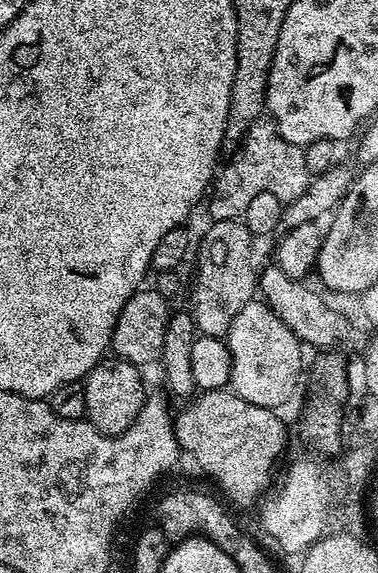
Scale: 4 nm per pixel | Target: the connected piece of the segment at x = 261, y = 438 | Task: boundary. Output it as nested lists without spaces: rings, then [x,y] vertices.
[[[204,391],[196,396],[187,402],[189,405],[181,413],[175,414],[176,442],[187,456],[189,453],[196,460],[196,465],[202,472],[209,473],[220,484],[219,492],[225,498],[228,496],[232,501],[240,501],[244,497],[244,477],[266,476],[271,471],[276,456],[283,451],[284,425],[276,418],[277,414],[273,410],[246,403],[246,399],[231,391]]]

